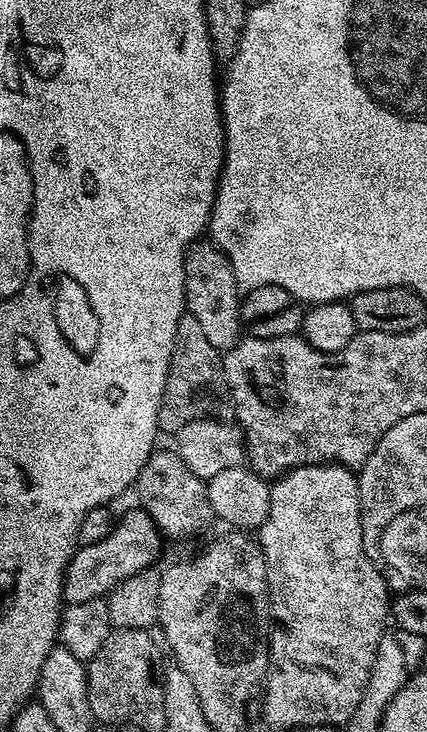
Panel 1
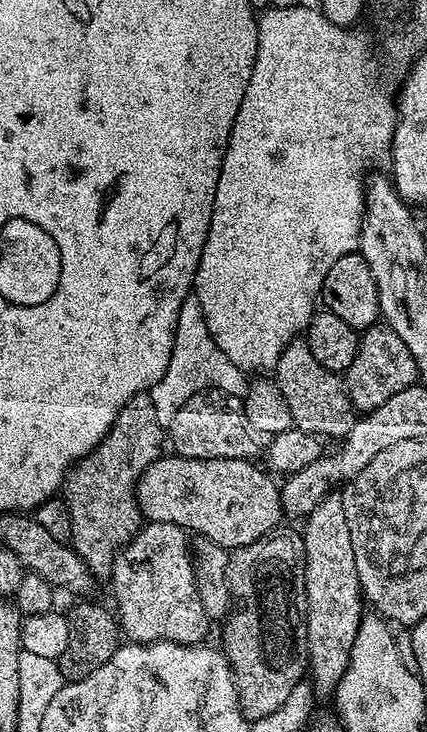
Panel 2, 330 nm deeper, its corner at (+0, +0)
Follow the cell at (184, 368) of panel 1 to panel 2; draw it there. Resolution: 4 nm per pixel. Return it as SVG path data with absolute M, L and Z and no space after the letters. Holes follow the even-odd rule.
M215 390L194 394L185 402L167 426L166 436L175 455L195 460L252 460L262 452L261 437L247 421L243 399Z

